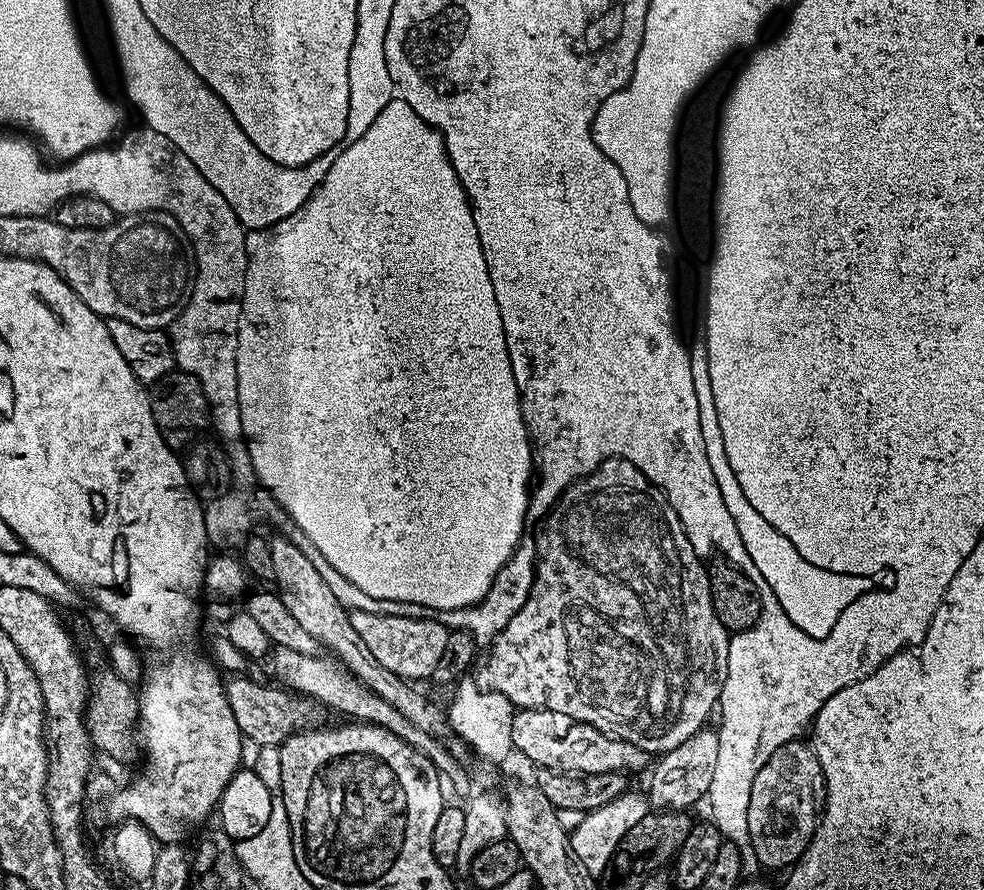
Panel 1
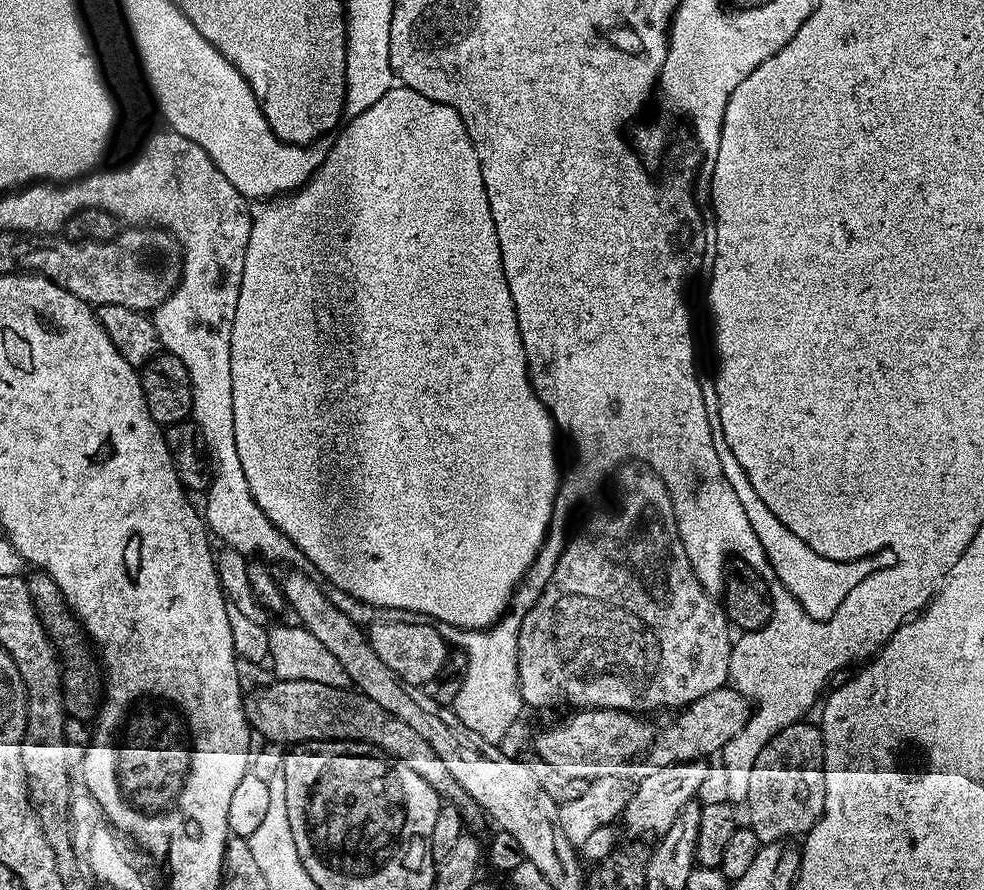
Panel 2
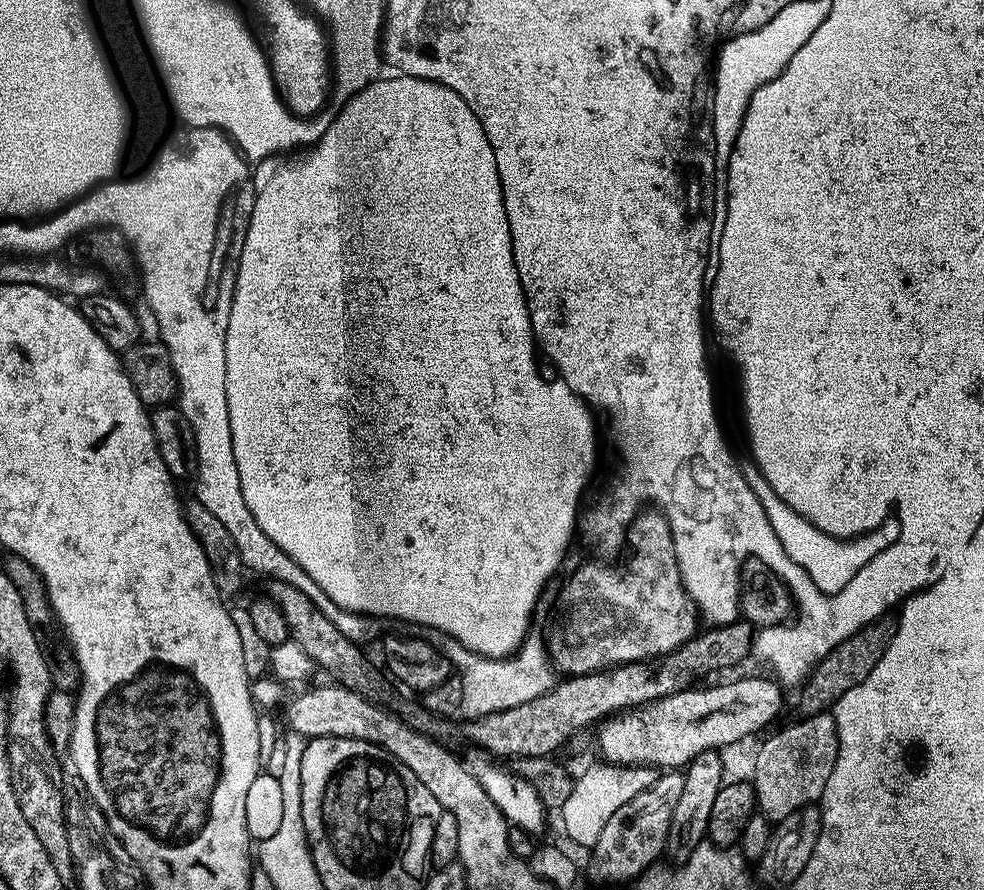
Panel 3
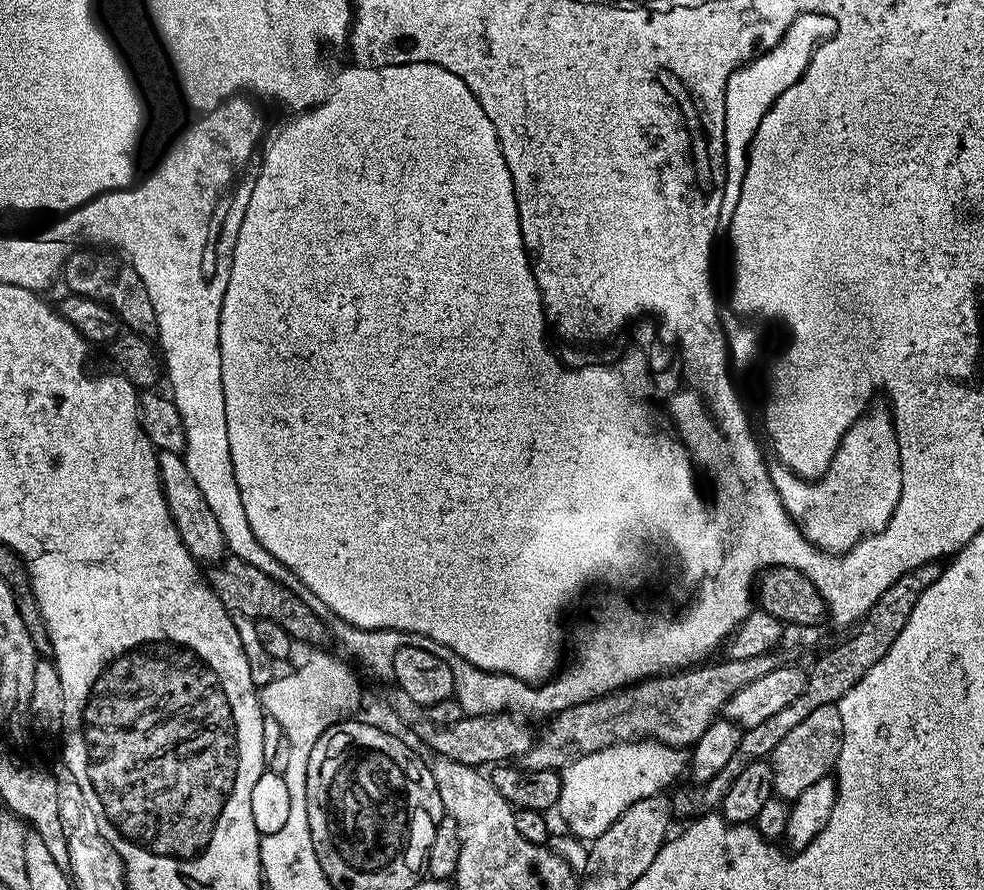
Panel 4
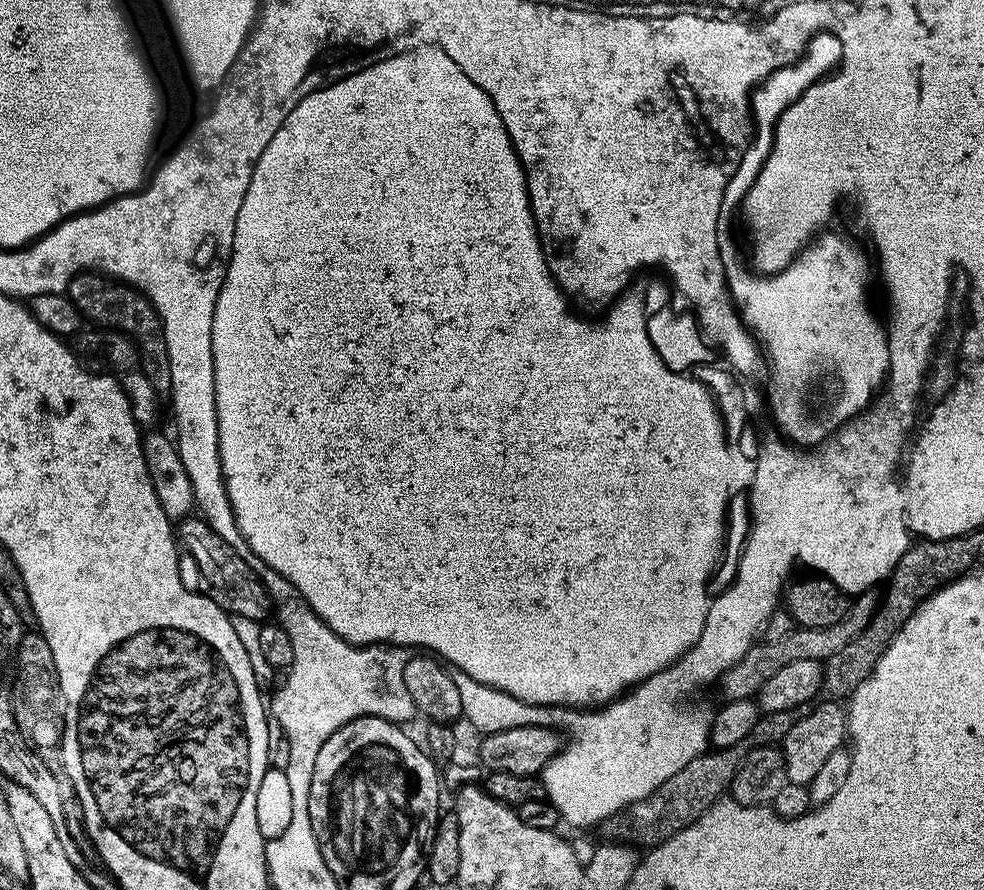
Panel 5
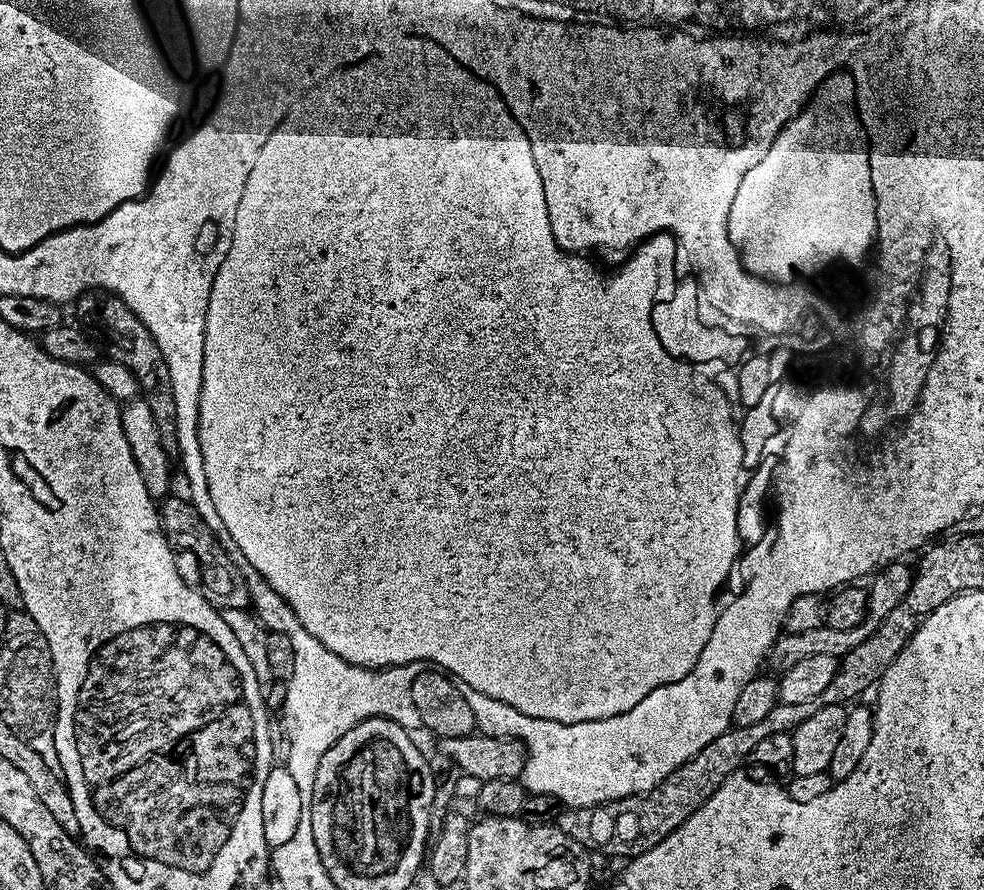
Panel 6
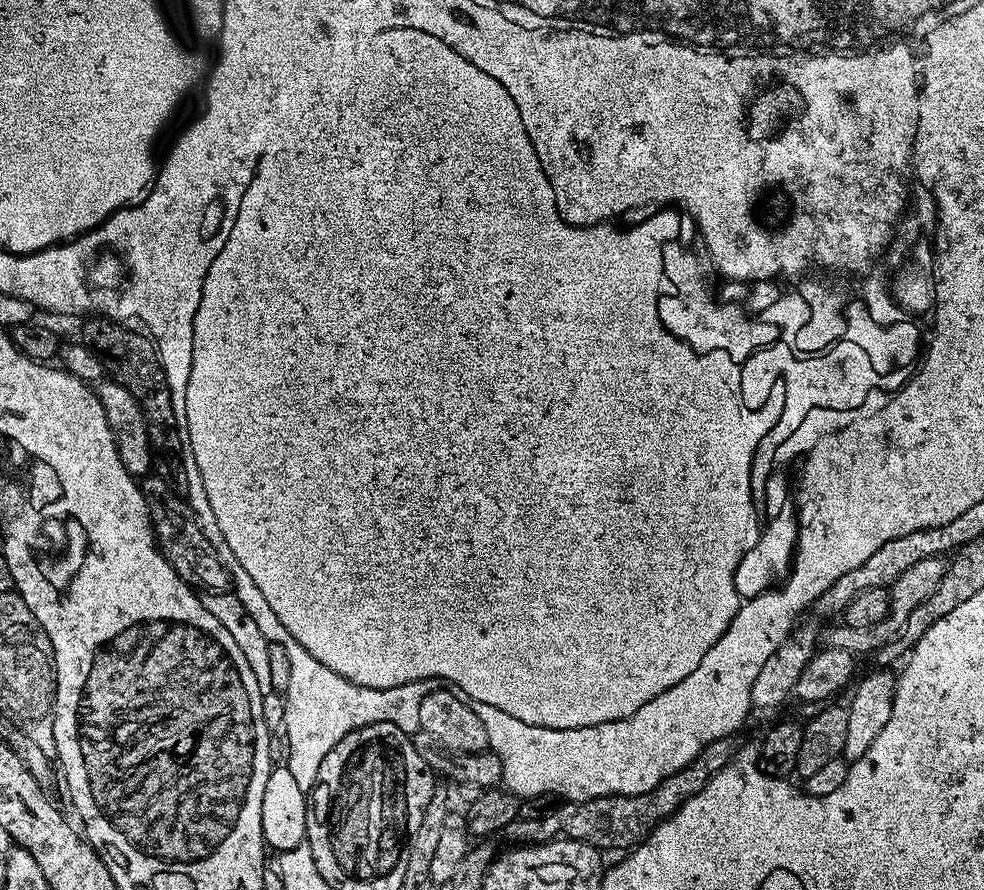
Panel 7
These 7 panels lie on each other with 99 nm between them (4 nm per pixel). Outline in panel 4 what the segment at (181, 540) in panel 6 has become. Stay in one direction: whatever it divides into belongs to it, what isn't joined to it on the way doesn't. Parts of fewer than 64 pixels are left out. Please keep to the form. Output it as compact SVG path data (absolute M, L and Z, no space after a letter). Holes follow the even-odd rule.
M229 555L222 566L211 570L210 587L228 612L254 621L268 619L286 630L296 642L305 640L308 644L320 644L327 636L329 639L330 629L325 617L320 617L302 597L295 596L285 581L270 578L270 574L242 562L234 555Z

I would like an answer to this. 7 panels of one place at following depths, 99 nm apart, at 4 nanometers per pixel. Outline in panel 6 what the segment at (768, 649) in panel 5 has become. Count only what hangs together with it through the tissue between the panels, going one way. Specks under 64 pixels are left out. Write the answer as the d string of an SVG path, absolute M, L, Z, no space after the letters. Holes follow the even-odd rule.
M889 562L871 577L872 584L867 585L868 609L856 628L834 630L825 626L814 630L802 630L802 634L784 632L779 636L772 644L770 653L770 664L772 660L773 666L777 668L777 673L783 674L787 668L794 666L794 662L798 662L810 654L830 654L839 658L847 654L854 646L858 646L858 642L866 642L866 638L870 638L870 634L874 634L878 630L878 626L886 618L886 614L890 614L890 610L894 610L894 606L898 606L898 602L902 602L902 598L906 598L906 590L910 590L914 575L913 569L900 563L904 562Z

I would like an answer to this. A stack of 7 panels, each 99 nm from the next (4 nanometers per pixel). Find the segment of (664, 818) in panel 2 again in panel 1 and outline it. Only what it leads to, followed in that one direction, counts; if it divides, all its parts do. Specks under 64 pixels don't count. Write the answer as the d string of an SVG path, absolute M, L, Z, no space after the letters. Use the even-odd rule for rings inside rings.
M705 726L695 732L682 746L674 746L674 750L663 753L660 760L651 769L652 785L646 789L646 796L651 807L656 810L688 810L691 804L701 803L710 790L710 782L714 782L714 765L718 763L719 731Z

